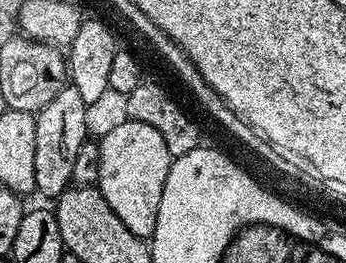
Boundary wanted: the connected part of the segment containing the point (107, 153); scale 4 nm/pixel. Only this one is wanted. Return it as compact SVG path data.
M121 121L98 142L100 176L96 185L104 200L108 200L112 212L120 216L125 226L137 238L150 240L154 236L160 196L164 196L164 180L168 180L172 156L168 152L168 144L164 144L164 136L160 136L152 124Z

